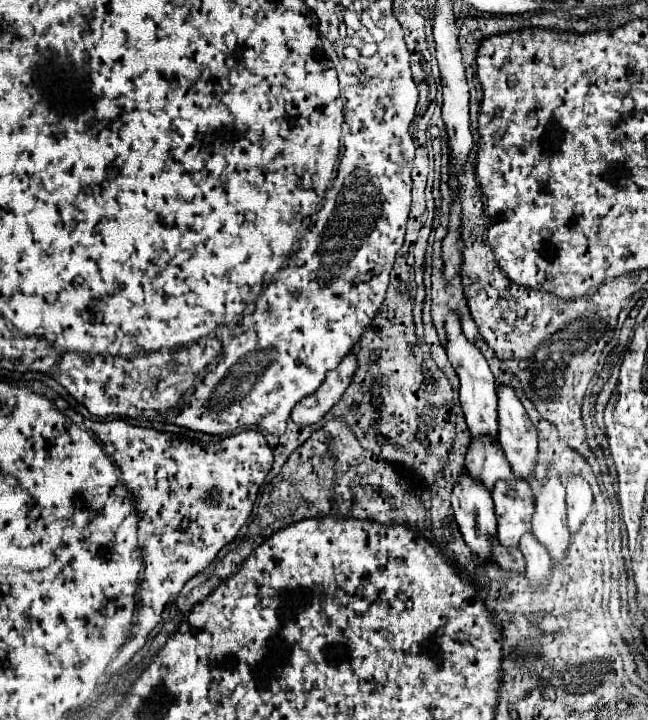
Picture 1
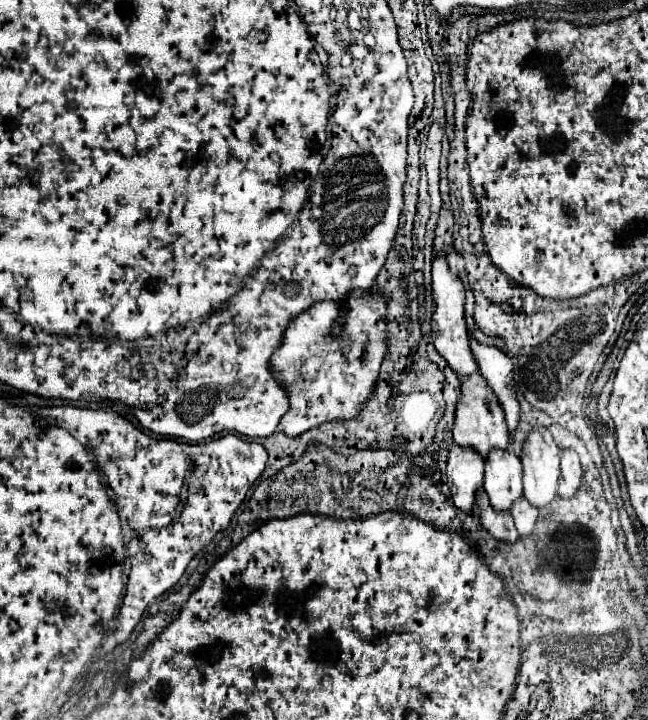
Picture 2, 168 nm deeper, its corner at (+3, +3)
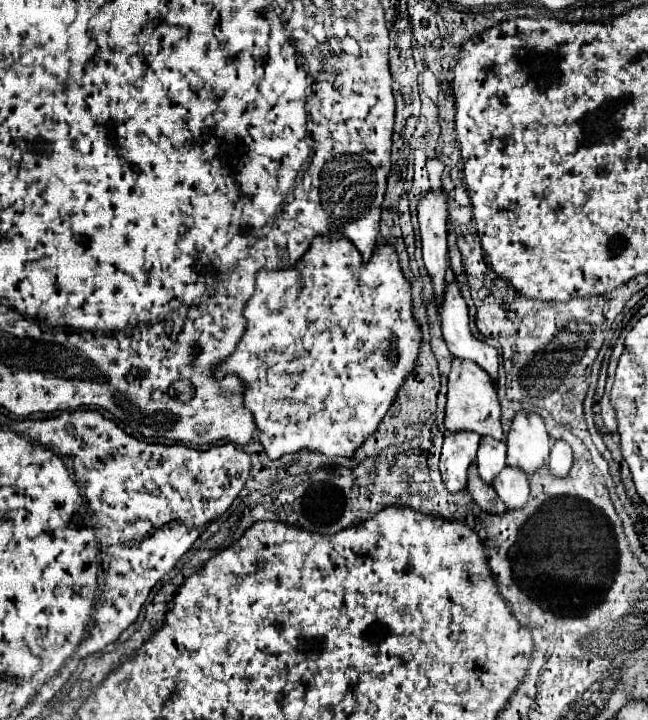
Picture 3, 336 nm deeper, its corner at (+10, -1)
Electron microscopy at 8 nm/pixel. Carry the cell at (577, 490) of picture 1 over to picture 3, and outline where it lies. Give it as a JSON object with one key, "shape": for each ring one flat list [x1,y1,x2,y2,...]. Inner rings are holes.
{"shape":[[555,440,551,446,551,454,549,454,549,464,547,464,549,470,561,478,563,474,567,474,571,470,571,464,573,464,571,446,563,440]]}

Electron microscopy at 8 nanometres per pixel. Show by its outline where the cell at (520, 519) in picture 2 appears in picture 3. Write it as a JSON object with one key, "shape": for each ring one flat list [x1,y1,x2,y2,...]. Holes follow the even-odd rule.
{"shape":[[505,466,495,478,493,488,497,490,499,498,505,502,509,510,525,506,529,498,529,482,527,474,515,466]]}

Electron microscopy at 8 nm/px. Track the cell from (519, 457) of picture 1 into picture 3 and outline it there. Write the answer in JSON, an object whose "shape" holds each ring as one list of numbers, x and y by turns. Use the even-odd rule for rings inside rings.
{"shape":[[451,278,445,284,445,294,443,294,443,304,441,304,441,326,443,326,443,340,447,342,449,352,455,358,465,358,465,360,477,362,483,370,487,370,489,376,493,376,493,382,497,382,497,366,499,366,497,350,493,346,477,340,471,334,471,330,469,330,469,310,467,310,467,304,465,304,463,296,461,296,461,286,455,278]]}

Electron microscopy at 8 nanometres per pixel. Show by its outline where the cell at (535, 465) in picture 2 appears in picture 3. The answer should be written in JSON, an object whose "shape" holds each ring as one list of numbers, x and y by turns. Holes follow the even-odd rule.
{"shape":[[517,412,505,442,507,464,521,468,527,474,541,468,549,456,549,434,543,418,535,412]]}

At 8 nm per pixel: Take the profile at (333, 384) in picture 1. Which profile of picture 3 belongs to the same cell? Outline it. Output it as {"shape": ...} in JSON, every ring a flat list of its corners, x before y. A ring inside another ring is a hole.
{"shape":[[315,236,309,250,301,256,301,260,287,270,275,270,275,272,267,272,261,270,257,274,255,280,255,292,253,296,247,300,243,316,247,320,247,328,245,334,241,336,237,350,225,358,217,370,215,376,223,378,227,374,233,374,241,380,241,384,245,386,243,392,243,406,253,414,255,426,257,426,257,440,263,446,265,454,271,460,279,460,285,454,297,454,301,450,309,450,309,452,319,452,323,456,343,456,343,458,353,458,357,448,363,446,363,442,377,430,377,426,381,424,381,420,385,418,387,410,393,406,397,392,403,388,403,382,407,380,409,374,413,374,415,366,417,366,417,356,419,356,419,348,421,348,421,324,415,320,413,316,413,298,411,298,411,284,409,280,403,276,403,270,399,266,399,256,395,252,395,248,389,242,381,242,369,262,363,262,361,252,353,246,353,242,345,236]]}

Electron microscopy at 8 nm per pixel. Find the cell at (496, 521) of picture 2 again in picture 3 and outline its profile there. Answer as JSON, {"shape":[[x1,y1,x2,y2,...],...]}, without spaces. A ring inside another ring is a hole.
{"shape":[[473,462,469,466,469,482,467,482,467,490,473,494,475,502,487,510,487,512,497,512,497,514,503,514,507,508,505,504,501,502,501,498,497,498,497,492,493,490,491,484,485,484,477,472,477,464]]}

